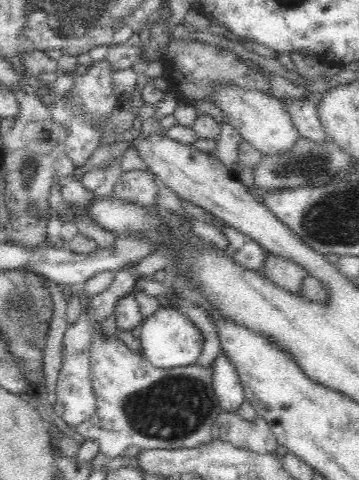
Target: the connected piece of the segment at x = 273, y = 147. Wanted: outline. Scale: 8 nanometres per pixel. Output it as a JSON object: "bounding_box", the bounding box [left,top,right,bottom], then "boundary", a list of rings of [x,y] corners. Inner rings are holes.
{"bounding_box":[212,84,301,156],"boundary":[[[223,84],[212,91],[212,97],[214,103],[222,109],[228,123],[262,156],[286,154],[301,137],[284,102],[271,94],[253,89],[243,90],[237,86]]]}

